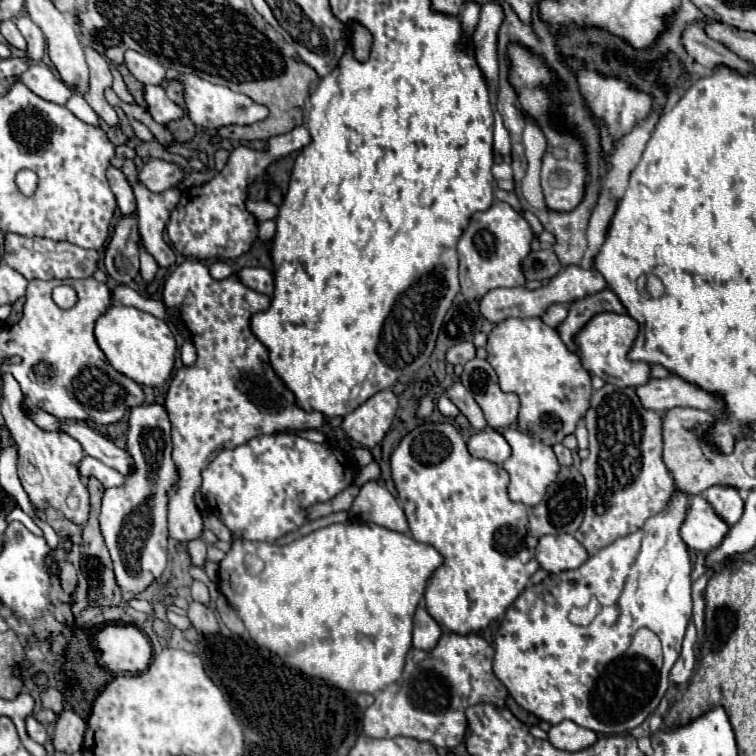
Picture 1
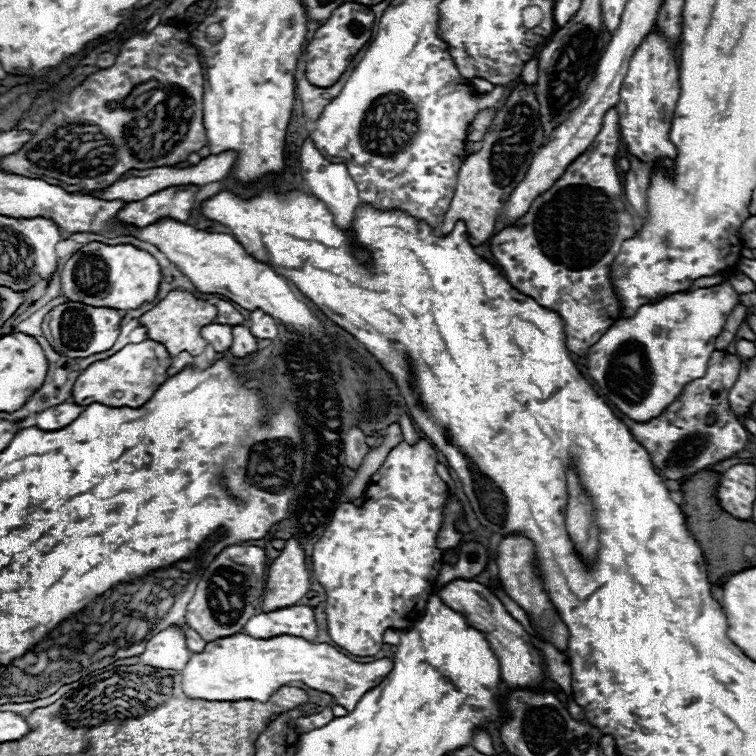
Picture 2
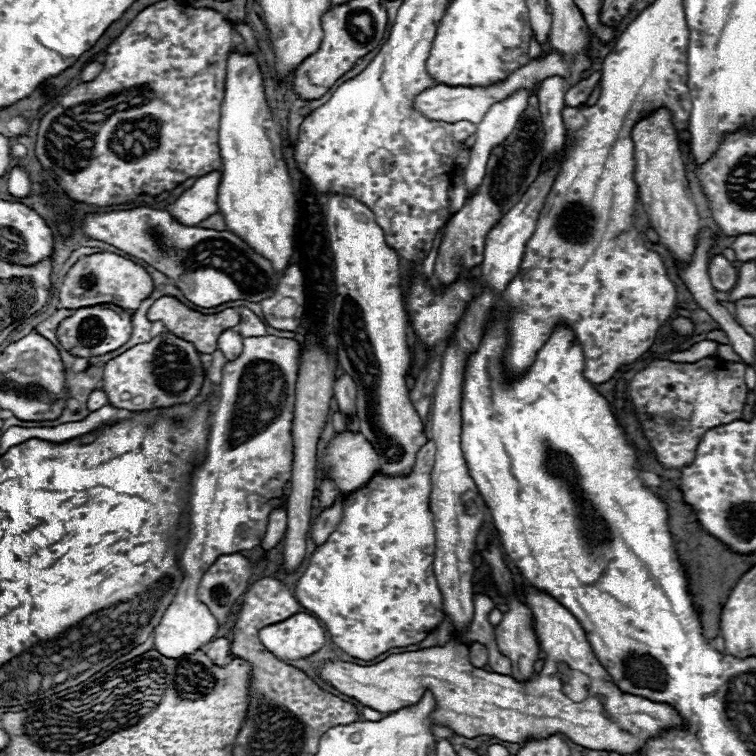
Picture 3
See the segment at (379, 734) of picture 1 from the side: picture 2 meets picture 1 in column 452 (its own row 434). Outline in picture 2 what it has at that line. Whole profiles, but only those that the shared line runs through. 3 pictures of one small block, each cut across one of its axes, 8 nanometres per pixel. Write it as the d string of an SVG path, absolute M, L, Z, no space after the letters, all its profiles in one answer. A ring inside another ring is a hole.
M716 350L710 356L706 374L686 384L680 396L660 416L648 422L632 422L632 436L648 450L658 474L670 480L680 480L732 456L734 452L740 452L746 446L748 430L740 424L728 402L730 388L738 380L738 374L740 358L724 350ZM708 412L716 412L716 424L712 426L706 424Z

